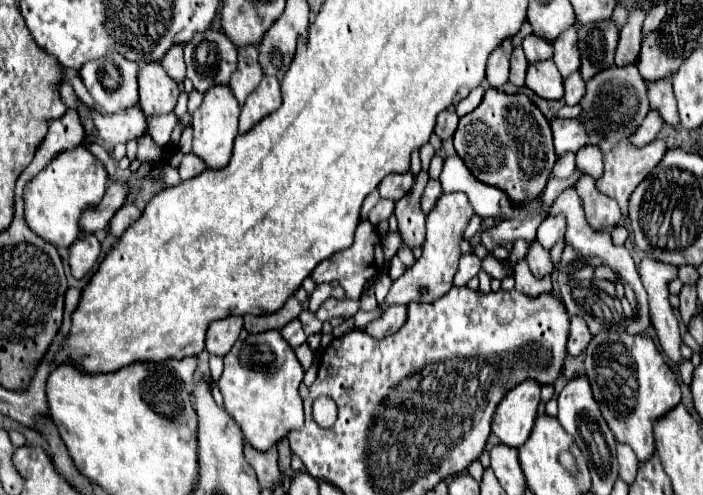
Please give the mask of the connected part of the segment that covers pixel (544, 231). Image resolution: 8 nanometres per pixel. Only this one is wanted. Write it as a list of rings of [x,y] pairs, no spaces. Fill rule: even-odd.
[[[556,217],[556,219],[544,219],[538,227],[538,235],[536,241],[550,251],[564,235],[564,217]]]

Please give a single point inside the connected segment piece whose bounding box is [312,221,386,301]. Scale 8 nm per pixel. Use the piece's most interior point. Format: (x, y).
(352, 268)

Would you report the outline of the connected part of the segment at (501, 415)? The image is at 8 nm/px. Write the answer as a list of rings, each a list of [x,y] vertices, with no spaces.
[[[526,379],[510,389],[498,403],[492,433],[508,447],[520,447],[532,433],[536,409],[540,403],[540,383]]]

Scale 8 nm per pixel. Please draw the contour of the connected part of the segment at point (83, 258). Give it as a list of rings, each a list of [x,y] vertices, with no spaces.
[[[94,235],[84,237],[84,239],[78,239],[70,247],[70,267],[72,267],[72,275],[76,279],[86,277],[94,269],[94,265],[98,263],[100,253],[102,253],[100,241]]]

